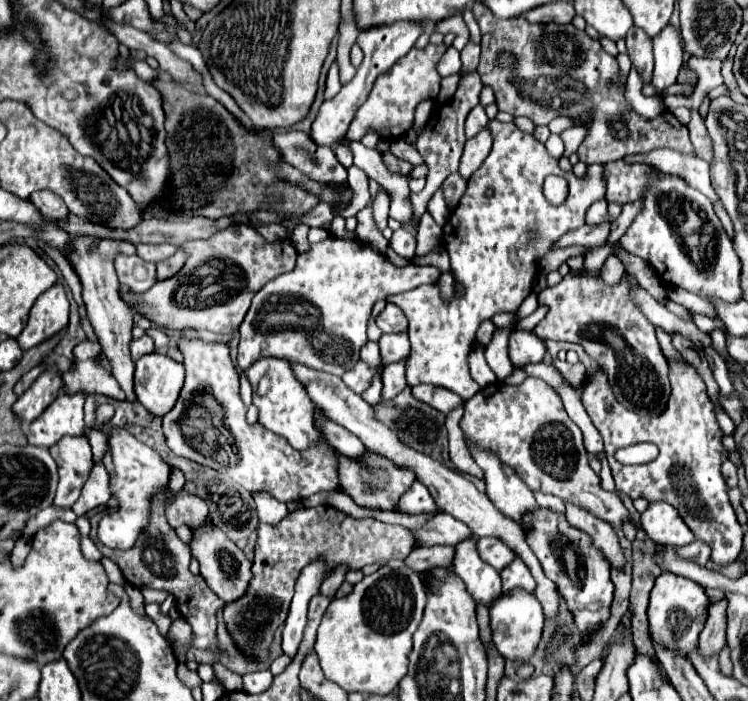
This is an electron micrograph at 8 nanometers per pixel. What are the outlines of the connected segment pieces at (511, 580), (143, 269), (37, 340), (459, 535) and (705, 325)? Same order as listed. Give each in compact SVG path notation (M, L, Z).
M516 557L506 569L502 569L500 575L502 575L502 591L504 593L514 587L522 587L526 591L536 589L536 581L534 581L530 569L524 565L524 561L520 561L520 557Z
M118 255L116 257L116 273L120 285L134 293L148 291L158 279L156 279L156 263L148 263L140 259L138 255Z
M56 283L36 299L30 311L28 325L16 337L18 345L24 351L28 351L40 345L42 341L58 335L62 329L68 327L68 313L70 313L70 303L66 291L60 283Z
M436 513L420 529L412 531L412 535L416 537L416 541L420 541L420 547L434 547L434 545L456 545L472 537L472 531L462 521L448 517L448 513Z
M690 311L690 315L692 315L694 323L696 323L702 331L706 331L706 333L712 333L712 329L714 329L714 327L722 327L722 329L724 329L724 323L720 323L718 319L708 319L708 317L698 315L698 313L692 313L692 311Z

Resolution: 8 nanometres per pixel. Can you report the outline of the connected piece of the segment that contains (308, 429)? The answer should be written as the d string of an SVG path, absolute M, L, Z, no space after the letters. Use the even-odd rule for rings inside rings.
M264 357L260 361L256 361L248 371L246 371L252 389L254 389L254 405L260 409L260 423L286 437L286 441L294 447L294 449L308 449L314 441L318 441L318 431L312 427L312 407L314 401L310 399L308 391L304 389L304 385L300 385L300 381L296 379L292 365L288 359L278 359L278 357Z

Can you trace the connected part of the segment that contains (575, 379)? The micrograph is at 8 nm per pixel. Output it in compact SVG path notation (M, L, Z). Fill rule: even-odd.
M554 359L554 367L572 383L572 385L582 385L584 377L586 377L586 367L582 363L578 365L570 365L566 361L560 361L560 359Z

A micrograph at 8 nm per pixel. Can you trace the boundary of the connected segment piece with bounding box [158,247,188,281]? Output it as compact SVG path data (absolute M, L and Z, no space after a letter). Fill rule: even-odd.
M178 247L178 251L176 251L172 257L168 257L166 261L160 261L160 263L158 263L158 279L162 281L162 279L168 279L168 277L176 275L176 273L180 271L180 267L184 265L186 259L188 259L188 257L186 257L184 249Z

